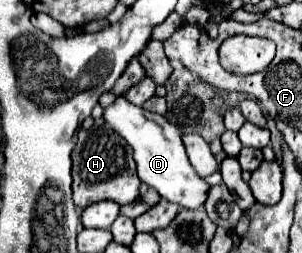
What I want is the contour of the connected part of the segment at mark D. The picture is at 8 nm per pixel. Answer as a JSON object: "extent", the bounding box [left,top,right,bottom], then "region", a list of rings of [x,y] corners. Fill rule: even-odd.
{"extent":[103,97,209,209],"region":[[[117,97],[113,101],[113,105],[105,107],[103,119],[113,131],[117,131],[117,135],[121,135],[133,147],[137,175],[143,183],[153,187],[163,199],[175,201],[189,209],[195,209],[205,203],[209,185],[201,177],[195,175],[195,171],[187,159],[179,127],[169,123],[163,115],[145,111],[143,107],[135,107],[125,97]]]}

